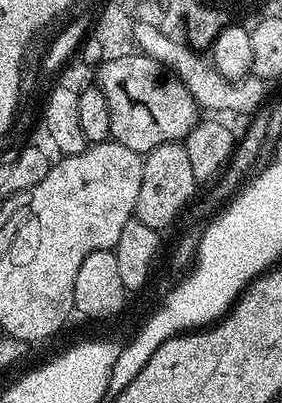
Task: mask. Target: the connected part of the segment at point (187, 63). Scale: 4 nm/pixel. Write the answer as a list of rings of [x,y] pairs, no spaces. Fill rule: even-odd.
[[[135,28],[134,44],[143,55],[153,56],[161,66],[175,73],[186,86],[188,93],[194,97],[197,105],[201,109],[209,108],[212,111],[209,113],[248,112],[247,114],[252,114],[265,103],[265,81],[253,75],[235,82],[224,80],[222,74],[218,74],[216,69],[199,51],[193,51],[190,47],[176,48],[176,44],[168,44],[168,40],[160,40],[160,36],[156,36],[156,32],[152,32],[152,28]]]

